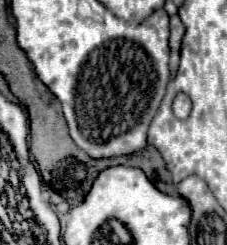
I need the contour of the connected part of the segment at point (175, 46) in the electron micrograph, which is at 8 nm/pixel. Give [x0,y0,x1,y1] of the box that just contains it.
[171,16,185,62]

